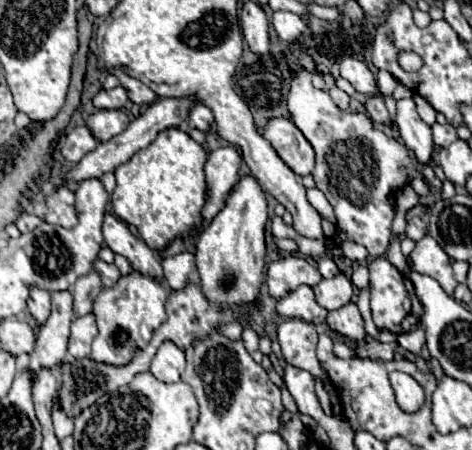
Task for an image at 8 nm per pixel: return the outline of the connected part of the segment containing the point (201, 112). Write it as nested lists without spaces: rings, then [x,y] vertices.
[[[195,104],[193,110],[189,112],[189,126],[191,128],[197,128],[201,132],[209,132],[211,126],[213,126],[213,122],[215,120],[213,120],[211,110],[207,106],[203,106],[203,104]]]

